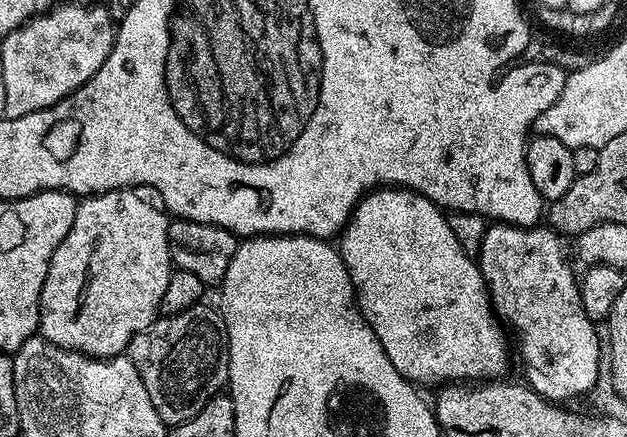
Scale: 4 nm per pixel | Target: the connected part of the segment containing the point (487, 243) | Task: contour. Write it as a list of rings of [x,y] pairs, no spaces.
[[[493,222],[486,227],[481,250],[475,256],[477,263],[481,265],[494,313],[508,325],[511,332],[513,327],[513,332],[521,343],[521,360],[525,363],[528,386],[538,395],[554,402],[569,402],[572,396],[584,397],[591,393],[603,367],[603,340],[602,337],[601,340],[597,337],[598,325],[587,318],[583,310],[581,285],[575,272],[573,276],[573,268],[565,257],[564,242],[566,243],[548,226],[516,228],[513,224]]]

